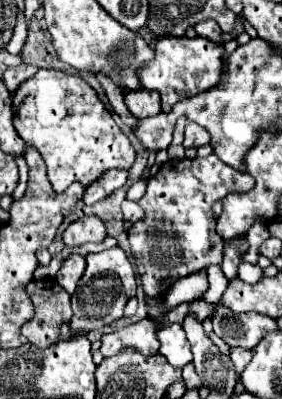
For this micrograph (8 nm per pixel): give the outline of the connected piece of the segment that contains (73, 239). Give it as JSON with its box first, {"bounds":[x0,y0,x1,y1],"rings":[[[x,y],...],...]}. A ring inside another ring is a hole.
{"bounds":[63,216,105,246],"rings":[[[85,216],[63,232],[63,242],[65,246],[81,246],[87,242],[103,242],[105,236],[105,224],[97,216]]]}

